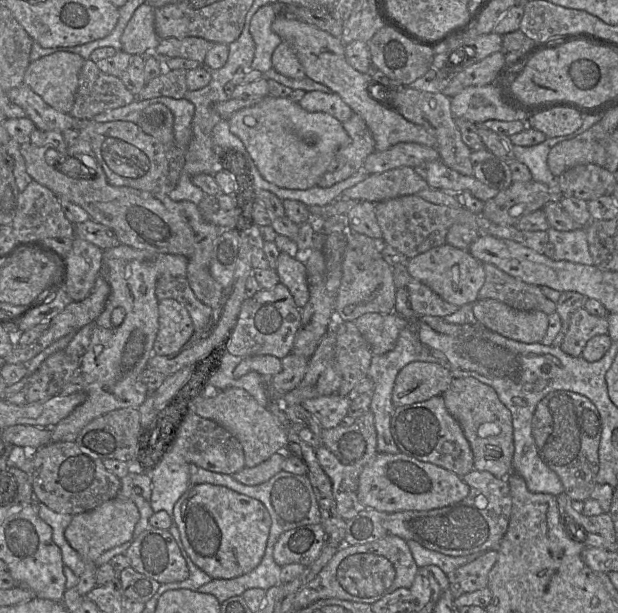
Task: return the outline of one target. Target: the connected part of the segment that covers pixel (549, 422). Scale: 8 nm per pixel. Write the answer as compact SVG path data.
M556 390L542 398L531 419L532 438L543 462L560 478L571 500L590 498L599 471L598 450L602 434L600 413L586 396L569 390Z

